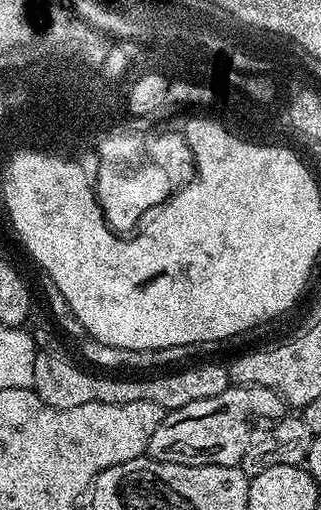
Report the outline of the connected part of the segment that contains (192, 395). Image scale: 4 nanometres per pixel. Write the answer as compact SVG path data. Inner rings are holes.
M36 351L33 362L33 391L49 406L69 410L73 406L85 406L89 402L105 402L106 404L124 404L125 402L149 402L155 404L160 410L170 410L189 406L189 402L201 402L201 398L217 398L229 386L229 372L226 367L219 364L203 364L200 368L187 368L184 372L171 372L168 376L155 376L152 380L114 380L114 375L99 374L94 376L83 368L78 368L71 360L58 356L55 352Z

